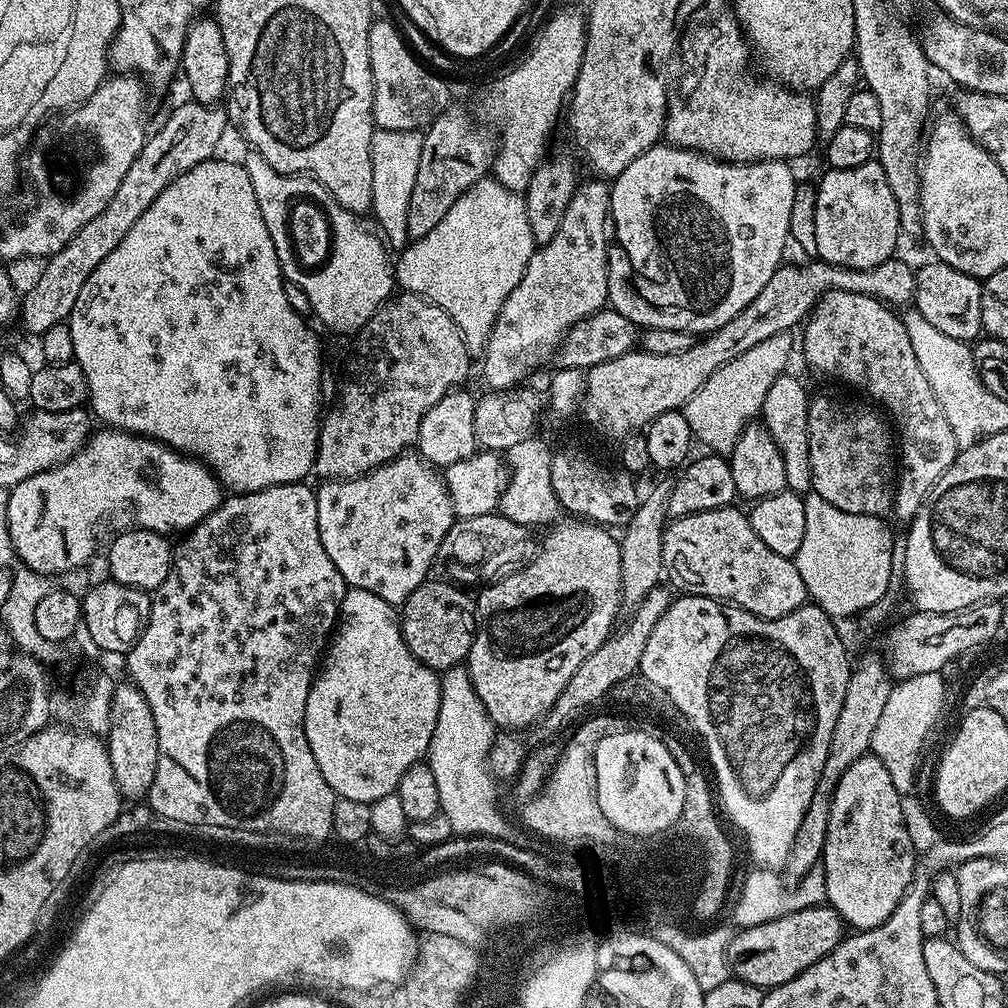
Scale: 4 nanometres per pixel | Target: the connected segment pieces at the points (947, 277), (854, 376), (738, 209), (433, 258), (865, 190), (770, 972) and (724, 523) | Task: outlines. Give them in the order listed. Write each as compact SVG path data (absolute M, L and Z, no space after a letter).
M933 259L932 264L924 264L915 269L916 294L914 311L922 314L926 322L931 322L942 334L972 342L982 332L982 284L979 279L949 264Z
M828 291L805 323L804 360L820 376L829 376L869 392L894 421L898 433L894 516L910 522L938 478L950 470L958 449L954 430L950 430L950 422L946 422L946 414L934 390L930 390L930 382L926 382L926 374L922 374L922 366L918 366L918 357L914 354L914 346L910 346L910 334L906 332L903 319L893 312L891 307L870 295Z
M658 142L647 150L610 184L610 232L614 243L608 249L608 304L618 314L641 329L661 328L682 330L693 334L710 334L718 326L726 326L730 318L737 316L743 308L750 306L754 298L770 282L776 269L781 267L784 243L788 240L788 227L792 224L792 207L796 204L796 176L787 168L784 160L755 160L753 164L733 164L706 156L703 152L692 152L688 148L675 148L673 144Z
M485 178L470 186L470 190L466 190L466 194L462 194L462 198L450 206L450 214L446 214L446 218L434 226L431 237L417 247L420 249L412 256L413 269L408 268L404 272L403 287L425 296L446 310L446 314L454 318L469 353L480 354L494 330L494 322L510 290L522 282L522 274L526 274L526 266L537 247L534 234L530 234L530 218L526 218L523 195L502 186L495 178Z
M869 162L854 170L825 171L816 192L816 217L812 232L816 235L815 255L826 264L843 268L873 268L893 259L896 239L902 236L900 215L879 162Z
M827 903L803 908L777 920L740 928L729 942L728 971L741 984L753 984L765 990L777 988L802 974L802 970L814 966L814 962L826 958L826 954L833 952L845 935L846 925L838 910Z
M736 506L675 517L664 529L661 558L673 589L745 608L764 620L782 618L810 600L795 559L774 554Z

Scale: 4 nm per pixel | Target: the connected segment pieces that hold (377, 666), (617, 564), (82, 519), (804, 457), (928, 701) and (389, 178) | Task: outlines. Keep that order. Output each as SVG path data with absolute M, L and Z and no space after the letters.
M348 588L340 603L338 623L330 637L330 643L322 656L322 663L310 686L310 694L306 698L306 714L304 715L304 729L310 750L318 762L318 770L322 770L322 778L331 786L333 792L341 800L353 800L354 802L374 803L378 798L386 798L386 794L395 792L398 782L402 782L402 774L410 770L410 766L421 763L427 757L430 746L431 734L438 719L440 700L441 677L436 669L428 668L411 652L404 641L404 635L400 629L400 617L397 609L378 594L370 594L370 590L361 588Z
M560 522L551 529L552 533L544 540L544 545L539 545L538 554L533 555L532 559L522 568L509 574L509 576L501 576L489 588L484 588L480 592L480 597L475 597L476 615L478 623L476 626L476 636L472 639L472 645L468 651L466 667L472 685L476 691L476 696L482 702L482 706L486 710L486 714L492 719L493 724L500 730L524 730L520 728L528 728L532 723L543 721L553 706L558 702L558 698L568 690L570 678L574 678L574 674L578 670L578 666L582 666L582 662L586 662L586 658L590 658L590 654L594 654L594 650L601 648L613 635L614 627L612 623L616 620L616 615L622 609L621 590L622 586L622 562L620 561L620 541L607 527L591 522L574 522L578 524L564 524Z
M123 430L104 431L108 432L93 431L82 448L68 459L65 464L57 464L56 467L48 469L47 472L34 474L8 492L8 533L12 539L12 551L18 557L18 560L21 560L19 563L23 567L30 569L30 571L42 572L49 578L55 578L56 575L59 577L61 574L83 569L83 564L96 552L96 535L103 530L104 523L111 516L117 516L124 523L124 526L132 525L137 528L145 528L146 530L154 530L165 534L173 534L172 532L184 534L195 528L197 524L201 524L220 505L222 485L207 464L191 456L186 456L183 452L178 452L174 448L169 448L168 445L161 444L159 440L151 440L148 436L138 436L134 432L125 432Z
M785 374L774 378L770 390L766 394L766 402L762 402L760 416L765 430L774 438L774 444L782 454L782 466L786 466L787 491L807 494L812 491L812 471L810 470L810 422L808 421L808 406L810 395L808 388L796 376Z
M939 672L918 674L908 680L900 680L883 707L882 718L874 729L871 755L876 756L894 781L894 790L908 794L915 789L917 769L921 765L924 743L944 708L944 679Z
M375 129L372 133L371 162L374 170L372 216L375 217L387 245L398 250L410 242L407 225L407 213L410 210L410 193L418 174L418 161L421 158L421 135L416 135L416 148L384 148L388 136L399 136L400 131Z

